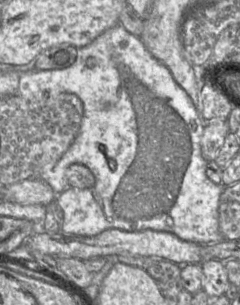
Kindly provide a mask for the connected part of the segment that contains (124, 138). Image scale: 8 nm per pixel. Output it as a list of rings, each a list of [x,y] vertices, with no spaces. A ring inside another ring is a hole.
[[[120,23],[105,30],[90,44],[78,48],[76,61],[64,69],[52,70],[28,70],[20,72],[18,95],[28,101],[46,100],[50,96],[59,93],[72,93],[77,95],[83,103],[83,116],[79,132],[67,149],[55,163],[50,163],[40,170],[37,177],[47,182],[57,194],[56,201],[63,211],[63,220],[60,225],[60,231],[67,235],[75,236],[94,236],[107,229],[120,229],[124,231],[139,231],[144,229],[153,229],[158,231],[167,231],[188,238],[202,238],[202,245],[208,245],[208,228],[214,225],[218,220],[219,203],[217,196],[222,194],[223,184],[213,183],[206,174],[208,162],[203,158],[201,152],[201,138],[204,130],[204,121],[195,105],[186,91],[175,81],[170,70],[160,61],[158,61],[147,50],[139,37],[129,33]],[[74,163],[82,164],[88,167],[95,177],[95,184],[91,188],[78,189],[69,187],[66,177],[67,168]]]

